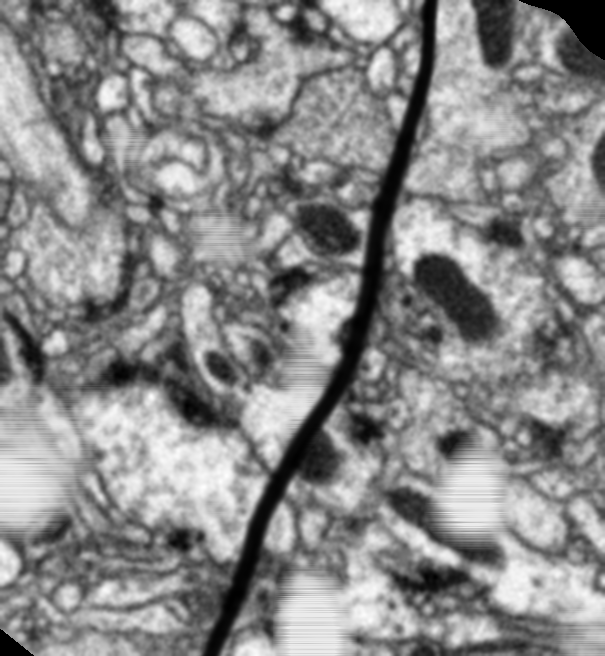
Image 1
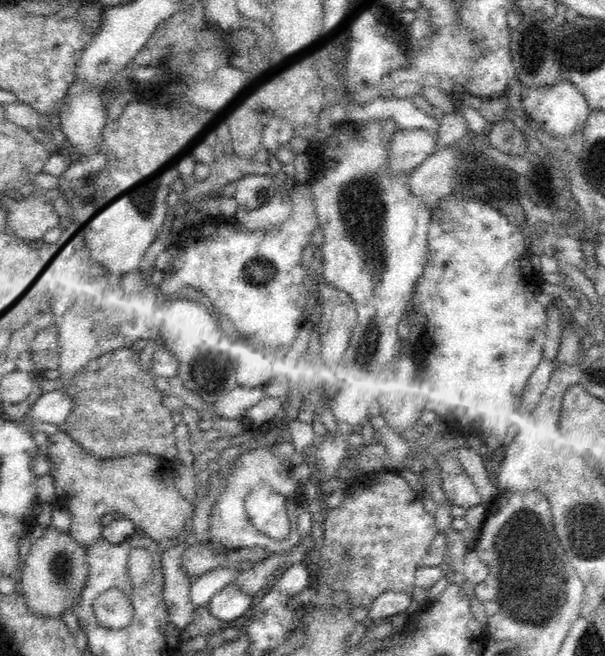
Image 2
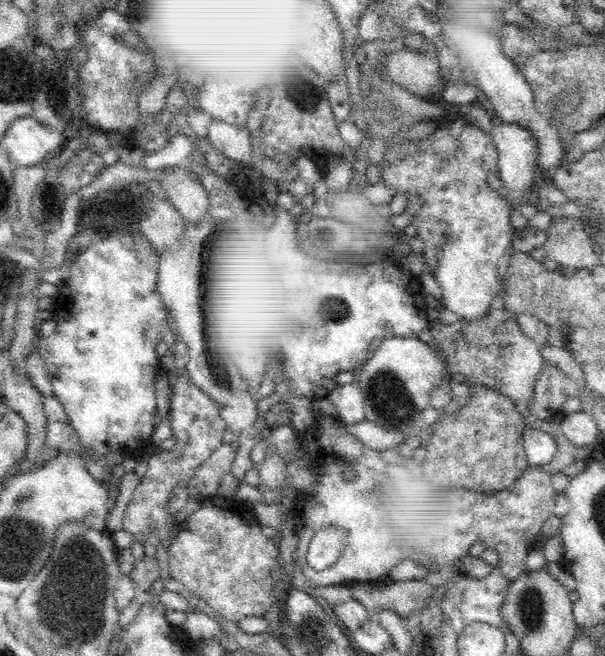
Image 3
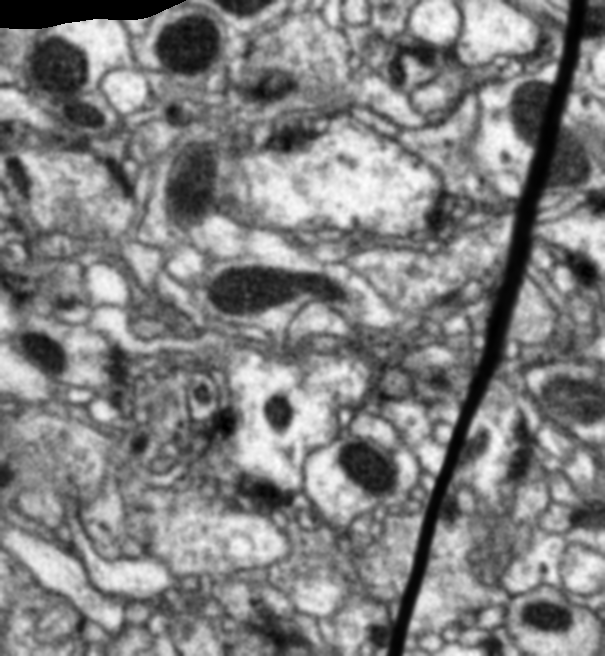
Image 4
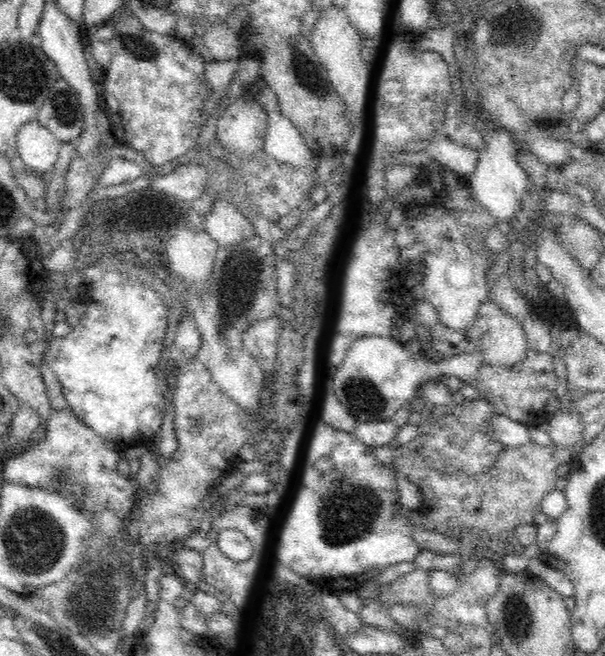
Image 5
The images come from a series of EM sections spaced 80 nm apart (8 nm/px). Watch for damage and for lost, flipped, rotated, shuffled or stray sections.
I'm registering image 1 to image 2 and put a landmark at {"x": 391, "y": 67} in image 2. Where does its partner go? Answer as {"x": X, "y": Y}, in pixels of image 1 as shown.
{"x": 391, "y": 550}

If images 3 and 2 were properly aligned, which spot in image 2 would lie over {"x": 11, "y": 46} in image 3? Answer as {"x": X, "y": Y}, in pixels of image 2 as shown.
{"x": 579, "y": 14}

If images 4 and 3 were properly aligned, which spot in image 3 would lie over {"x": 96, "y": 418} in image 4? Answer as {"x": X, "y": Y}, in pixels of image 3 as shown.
{"x": 359, "y": 134}

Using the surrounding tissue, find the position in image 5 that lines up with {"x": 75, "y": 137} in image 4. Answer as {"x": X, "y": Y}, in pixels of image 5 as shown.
{"x": 88, "y": 98}

